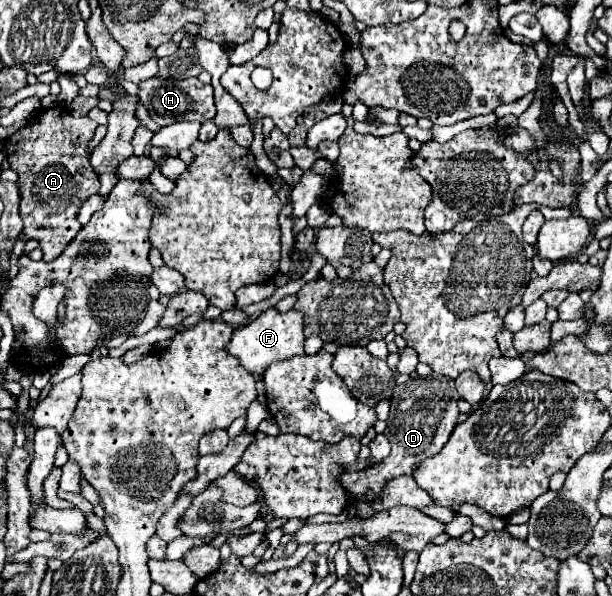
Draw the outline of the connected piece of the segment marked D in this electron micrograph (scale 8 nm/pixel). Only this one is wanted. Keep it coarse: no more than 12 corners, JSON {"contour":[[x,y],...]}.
{"contour":[[411,374],[391,396],[391,454],[345,472],[351,494],[379,494],[447,444],[453,380]]}

